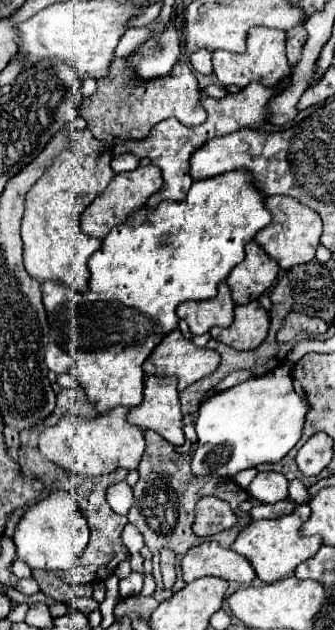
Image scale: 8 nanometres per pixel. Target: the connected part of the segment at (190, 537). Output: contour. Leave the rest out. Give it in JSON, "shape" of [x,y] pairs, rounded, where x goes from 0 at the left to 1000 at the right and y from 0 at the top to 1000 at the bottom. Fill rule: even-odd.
{"shape":[[[436,683],[436,717],[418,730],[412,749],[418,749],[418,762],[400,771],[400,800],[382,813],[382,825],[388,832],[400,832],[418,848],[430,851],[436,867],[454,876],[454,895],[460,895],[460,917],[466,917],[466,940],[460,949],[472,949],[472,956],[501,952],[519,940],[543,937],[555,930],[549,917],[543,917],[543,905],[537,905],[537,892],[549,886],[549,879],[573,870],[603,863],[609,857],[636,857],[651,860],[663,868],[687,871],[719,841],[752,829],[743,814],[716,810],[713,803],[740,794],[740,781],[722,778],[693,759],[657,759],[657,756],[573,756],[567,749],[567,724],[579,717],[579,708],[555,717],[555,721],[525,721],[519,708],[490,698],[478,689],[466,689],[460,683]],[[603,787],[663,787],[663,794],[681,794],[693,810],[710,819],[710,829],[687,840],[663,843],[618,854],[591,854],[573,844],[573,832],[579,832],[579,806],[591,800],[591,794]],[[478,870],[507,870],[525,876],[525,927],[513,937],[496,937],[484,930],[484,911],[478,911],[478,898],[472,898],[472,873]]]}

